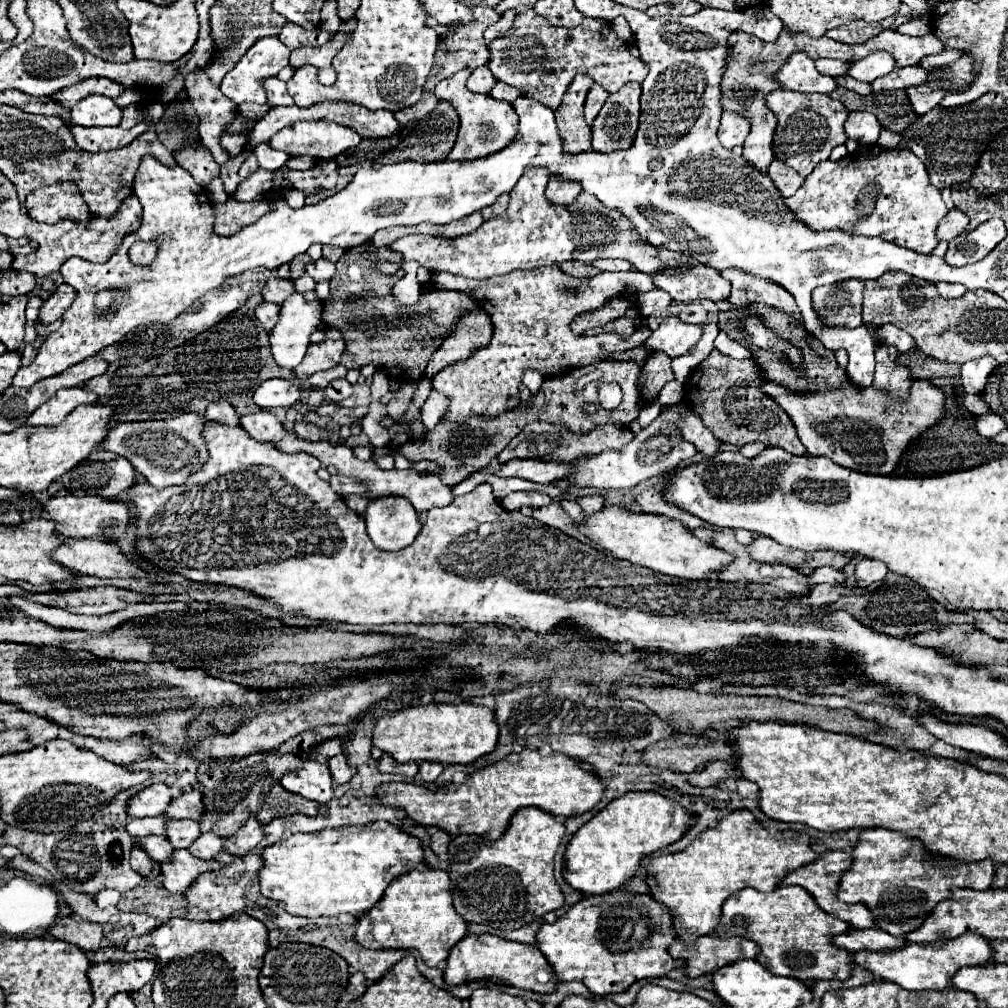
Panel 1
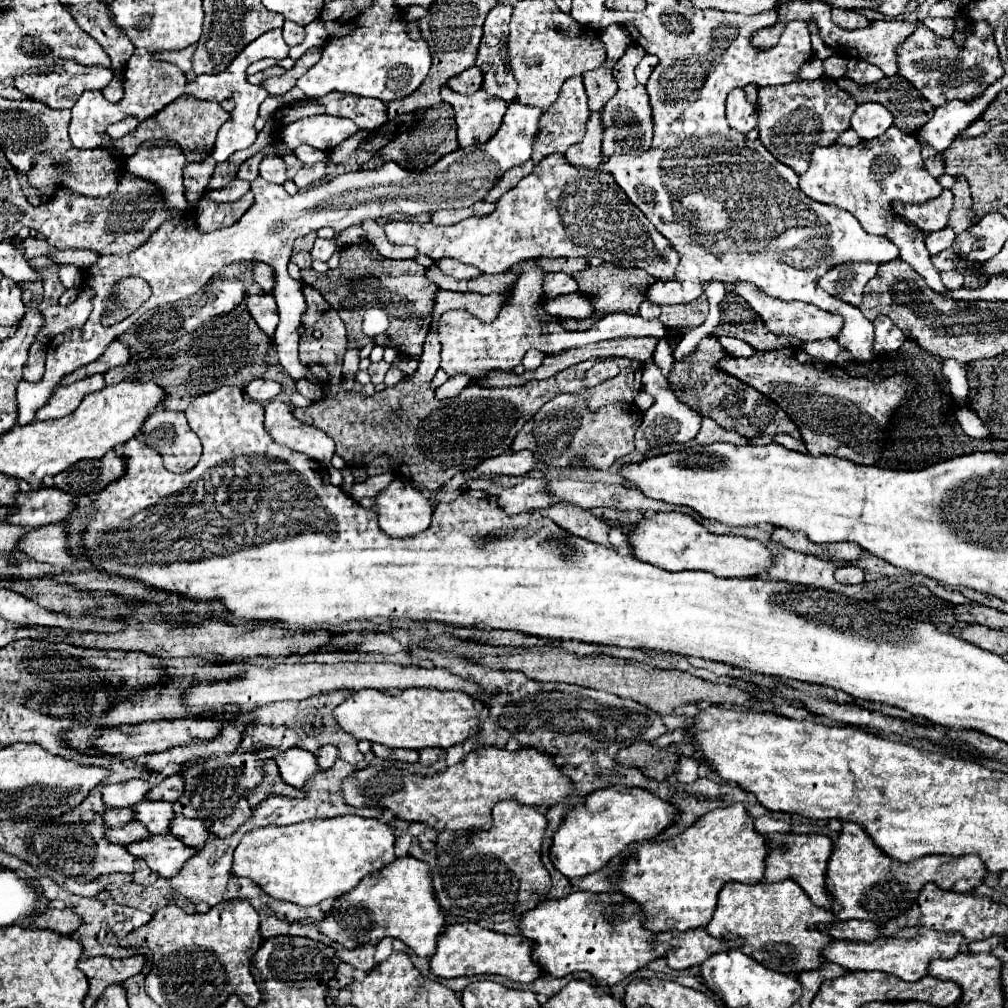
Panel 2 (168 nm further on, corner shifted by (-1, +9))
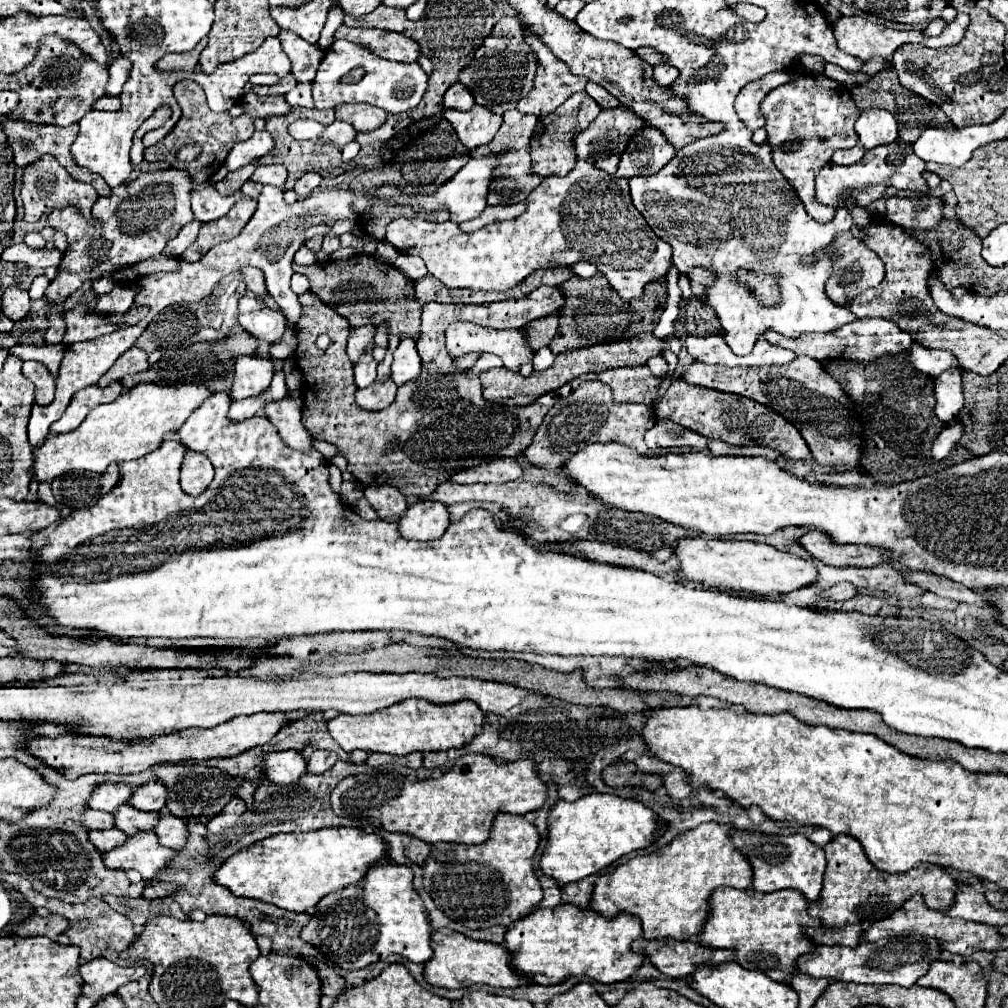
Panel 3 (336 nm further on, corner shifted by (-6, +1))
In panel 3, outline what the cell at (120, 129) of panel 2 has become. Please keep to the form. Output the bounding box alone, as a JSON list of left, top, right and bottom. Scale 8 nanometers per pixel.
[131,137,145,167]

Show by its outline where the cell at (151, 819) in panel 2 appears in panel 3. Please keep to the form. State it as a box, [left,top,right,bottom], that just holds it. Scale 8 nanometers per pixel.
[113,805,159,835]

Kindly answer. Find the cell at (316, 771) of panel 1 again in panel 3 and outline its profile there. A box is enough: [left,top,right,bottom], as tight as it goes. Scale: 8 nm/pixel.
[265,751,307,785]

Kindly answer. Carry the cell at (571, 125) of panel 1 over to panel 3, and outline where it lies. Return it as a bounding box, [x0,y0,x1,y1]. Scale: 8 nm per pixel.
[531,91,601,177]

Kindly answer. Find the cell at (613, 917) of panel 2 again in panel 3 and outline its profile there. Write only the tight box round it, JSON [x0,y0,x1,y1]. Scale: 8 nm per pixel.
[505,903,645,985]

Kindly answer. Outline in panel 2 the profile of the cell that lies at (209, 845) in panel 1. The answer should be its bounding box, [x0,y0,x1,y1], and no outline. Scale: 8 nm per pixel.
[170,815,208,847]

